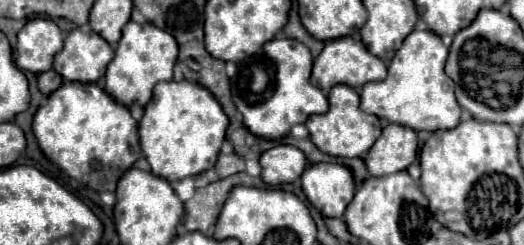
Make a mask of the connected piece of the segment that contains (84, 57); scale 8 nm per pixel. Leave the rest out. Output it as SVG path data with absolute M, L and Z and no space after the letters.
M76 27L76 29L72 29L72 31L68 33L68 37L66 37L66 41L64 41L64 49L54 57L54 71L60 73L66 81L96 83L96 81L104 75L108 63L112 61L112 55L114 55L112 47L110 47L100 35L96 35L94 31L84 33L84 31L80 31L80 29Z

